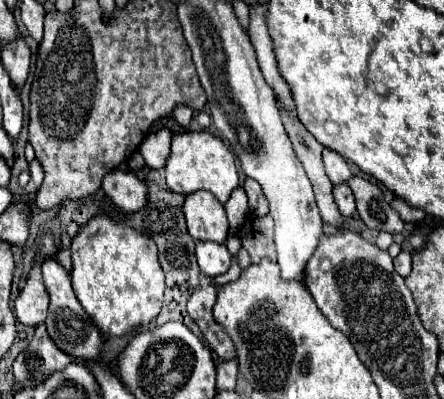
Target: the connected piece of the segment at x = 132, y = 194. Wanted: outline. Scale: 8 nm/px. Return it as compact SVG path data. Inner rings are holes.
M114 170L108 176L104 176L102 188L124 212L138 212L146 204L148 188L134 172Z

